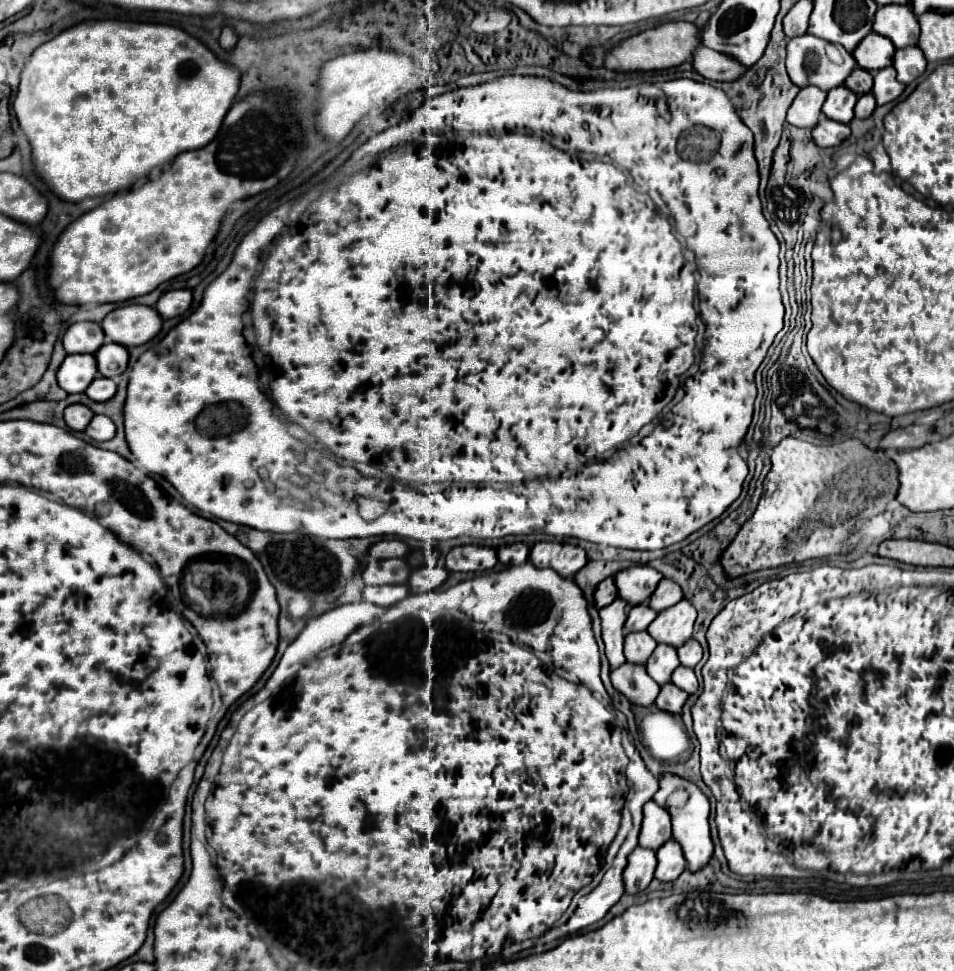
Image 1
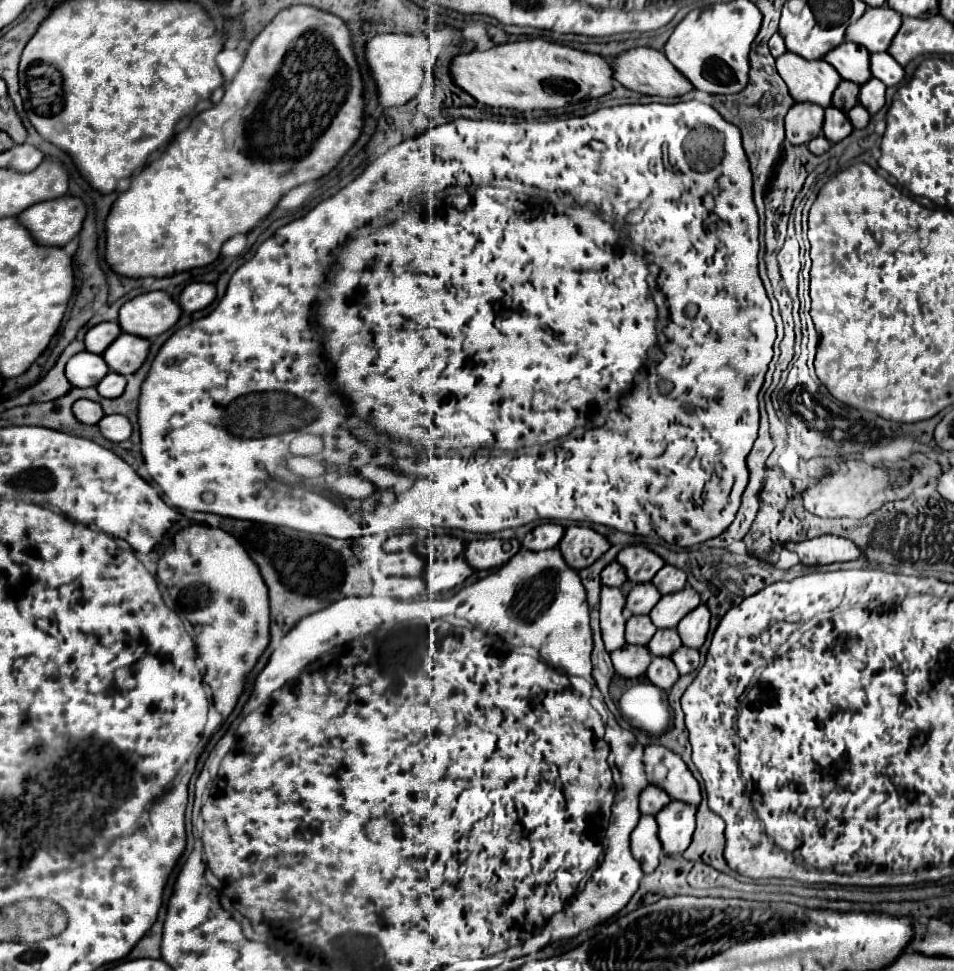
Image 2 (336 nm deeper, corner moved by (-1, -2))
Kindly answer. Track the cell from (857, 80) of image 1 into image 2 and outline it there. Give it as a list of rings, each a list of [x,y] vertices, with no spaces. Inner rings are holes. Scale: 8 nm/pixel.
[[[842,80],[840,86],[836,88],[834,96],[832,96],[832,104],[844,112],[848,112],[850,108],[854,108],[858,104],[858,94],[860,94],[860,86],[848,80]]]

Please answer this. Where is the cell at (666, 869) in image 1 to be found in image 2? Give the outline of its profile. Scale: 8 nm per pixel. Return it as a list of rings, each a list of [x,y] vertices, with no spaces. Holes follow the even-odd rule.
[[[674,800],[668,804],[668,808],[664,808],[664,812],[660,812],[660,816],[656,816],[658,838],[666,856],[682,854],[690,846],[694,832],[694,814],[696,808]]]

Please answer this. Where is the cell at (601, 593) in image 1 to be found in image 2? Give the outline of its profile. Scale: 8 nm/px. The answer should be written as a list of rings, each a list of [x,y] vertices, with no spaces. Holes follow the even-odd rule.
[[[612,562],[602,570],[600,578],[602,578],[604,586],[620,586],[626,580],[626,572],[618,562]]]

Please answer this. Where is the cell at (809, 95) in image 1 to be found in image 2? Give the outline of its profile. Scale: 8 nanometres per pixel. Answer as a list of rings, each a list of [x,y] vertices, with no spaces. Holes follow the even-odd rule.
[[[796,102],[786,114],[786,140],[806,144],[822,134],[824,108],[814,102]]]

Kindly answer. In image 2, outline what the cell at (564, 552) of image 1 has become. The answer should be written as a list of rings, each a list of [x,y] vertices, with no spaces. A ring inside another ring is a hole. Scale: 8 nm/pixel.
[[[570,526],[564,530],[564,536],[558,544],[564,562],[574,568],[582,570],[594,564],[606,550],[610,548],[608,540],[602,538],[598,532],[582,526]]]

